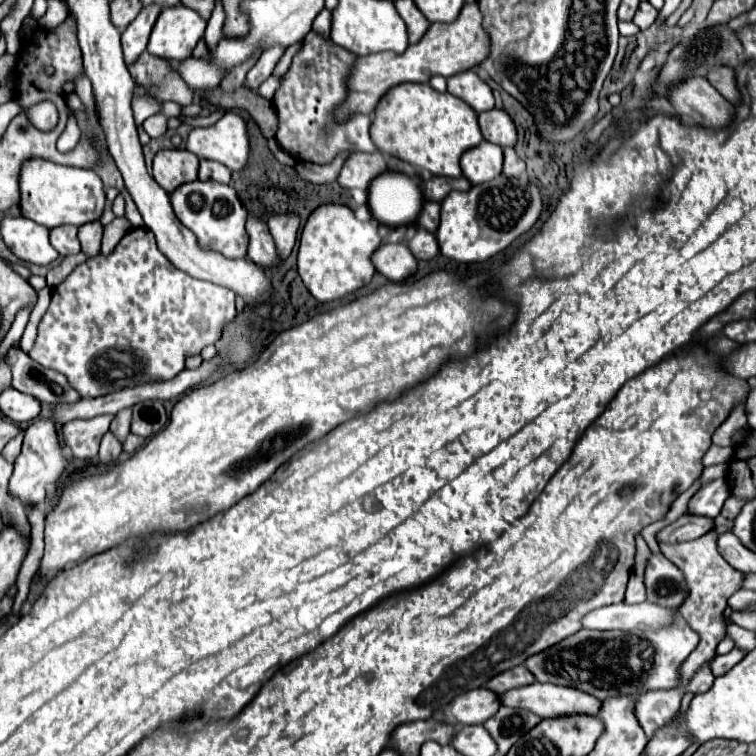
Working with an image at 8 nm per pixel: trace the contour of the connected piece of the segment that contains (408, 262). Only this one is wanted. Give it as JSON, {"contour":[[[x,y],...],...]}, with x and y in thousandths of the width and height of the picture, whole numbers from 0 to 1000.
{"contour":[[[509,321],[499,327],[499,335],[493,335],[491,345],[496,356],[515,372],[536,372],[552,356],[552,345],[536,321]]]}

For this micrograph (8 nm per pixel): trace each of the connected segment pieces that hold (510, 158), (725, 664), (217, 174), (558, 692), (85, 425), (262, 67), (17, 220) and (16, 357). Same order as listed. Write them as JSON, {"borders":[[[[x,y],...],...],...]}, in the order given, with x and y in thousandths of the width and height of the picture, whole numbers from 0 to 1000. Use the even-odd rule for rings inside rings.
{"borders":[[[[671,194],[668,200],[668,213],[665,213],[665,231],[668,234],[689,234],[694,229],[694,216],[684,208],[679,194]]],[[[970,856],[970,861],[964,861],[962,866],[948,866],[940,877],[940,888],[946,896],[951,896],[954,890],[962,890],[967,882],[972,882],[988,864],[980,864],[980,858]]],[[[269,210],[269,213],[266,213],[266,221],[263,221],[263,237],[266,237],[266,239],[282,237],[282,239],[290,239],[290,242],[303,242],[306,226],[303,226],[298,218],[287,216],[287,213]]],[[[702,903],[673,911],[673,917],[663,919],[663,930],[671,935],[700,938],[713,948],[753,948],[753,943],[776,943],[790,948],[798,933],[779,917],[726,903]]],[[[128,549],[120,554],[102,554],[83,562],[83,583],[99,607],[126,607],[136,575],[144,570],[149,549]]],[[[353,65],[351,70],[345,70],[343,81],[337,83],[337,89],[327,97],[327,104],[324,104],[324,115],[329,118],[340,118],[364,91],[364,86],[369,83],[372,73],[377,70],[377,65]]],[[[7,287],[1,295],[7,324],[33,348],[67,351],[78,335],[65,321],[65,303],[33,287]]],[[[15,459],[7,475],[15,485],[15,509],[28,520],[44,522],[46,528],[67,536],[94,536],[97,530],[107,528],[107,522],[97,512],[91,512],[89,501],[81,493],[54,485],[25,459]]]]}

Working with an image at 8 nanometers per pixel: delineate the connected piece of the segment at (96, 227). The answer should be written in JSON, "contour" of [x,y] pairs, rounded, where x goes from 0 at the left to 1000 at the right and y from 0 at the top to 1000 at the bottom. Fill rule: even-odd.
{"contour":[[[131,292],[112,295],[112,298],[104,300],[107,332],[115,337],[115,343],[131,337],[131,332],[134,332],[134,311],[136,311],[136,298]]]}

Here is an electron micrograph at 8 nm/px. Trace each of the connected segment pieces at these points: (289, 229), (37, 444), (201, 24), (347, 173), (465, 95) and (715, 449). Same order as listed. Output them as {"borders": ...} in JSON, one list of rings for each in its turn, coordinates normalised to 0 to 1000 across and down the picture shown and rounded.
{"borders":[[[[369,282],[369,284],[358,284],[356,292],[356,306],[364,316],[366,332],[374,343],[382,340],[390,319],[393,319],[393,303],[396,303],[396,284],[390,282]]],[[[46,554],[33,567],[30,594],[28,594],[28,602],[20,607],[20,620],[17,620],[17,628],[12,636],[12,649],[15,649],[15,655],[25,657],[33,671],[57,665],[62,642],[75,642],[86,620],[89,620],[89,604],[83,602],[83,591],[75,578],[73,557],[70,554]]],[[[245,7],[216,12],[202,36],[194,67],[224,81],[242,81],[269,49],[271,36],[274,30]]],[[[501,200],[493,202],[467,202],[456,216],[454,224],[448,229],[448,245],[451,247],[475,247],[475,250],[485,250],[493,239],[493,234],[504,231],[512,226],[509,210]]],[[[612,94],[591,104],[591,120],[612,131],[628,149],[647,147],[655,139],[652,123],[642,107],[636,107],[628,94]]],[[[942,587],[930,603],[930,615],[938,618],[938,615],[962,612],[968,602],[970,594],[967,591],[952,591]]]]}

